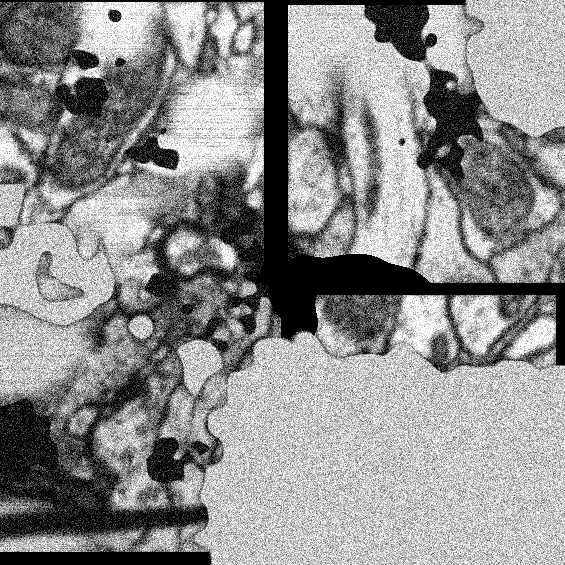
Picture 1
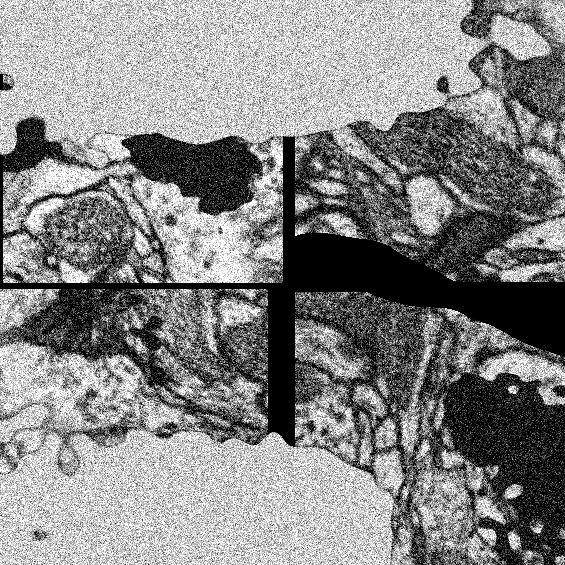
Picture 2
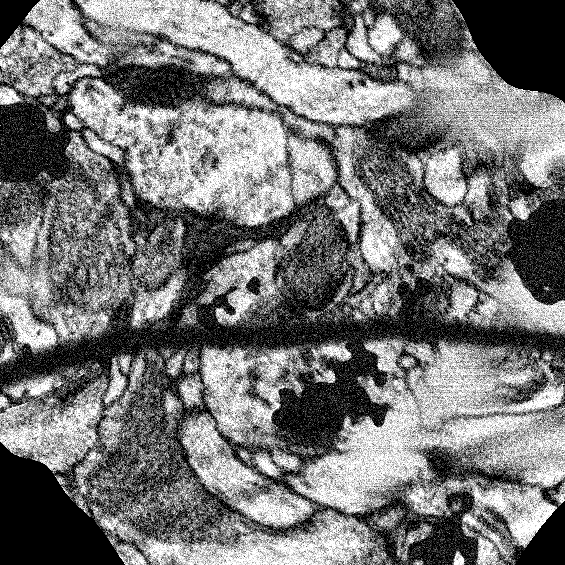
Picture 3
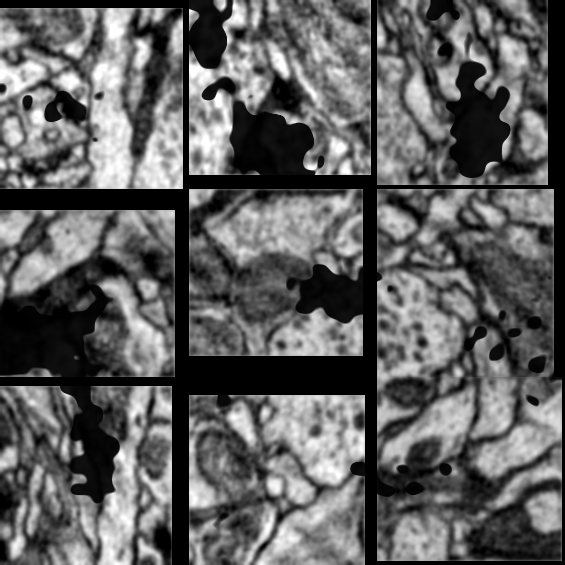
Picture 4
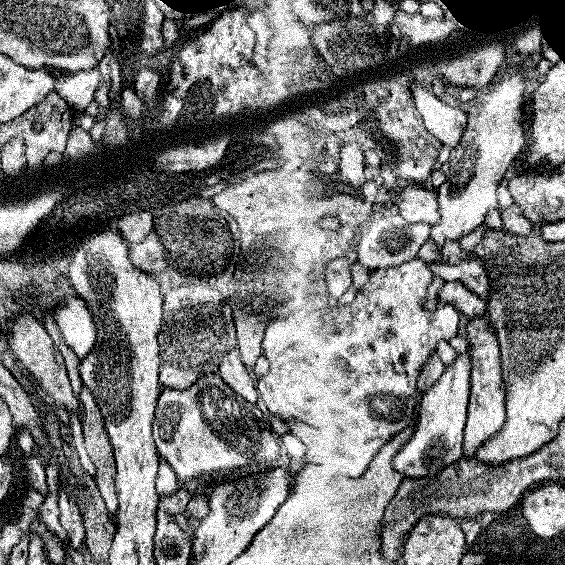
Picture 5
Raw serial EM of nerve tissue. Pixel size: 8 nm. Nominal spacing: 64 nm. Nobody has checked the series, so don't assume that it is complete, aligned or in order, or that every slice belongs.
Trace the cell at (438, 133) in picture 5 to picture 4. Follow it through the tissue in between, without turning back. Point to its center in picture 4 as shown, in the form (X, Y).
(415, 94)

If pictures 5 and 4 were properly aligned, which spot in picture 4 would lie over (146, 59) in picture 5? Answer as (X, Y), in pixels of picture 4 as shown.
(133, 31)

